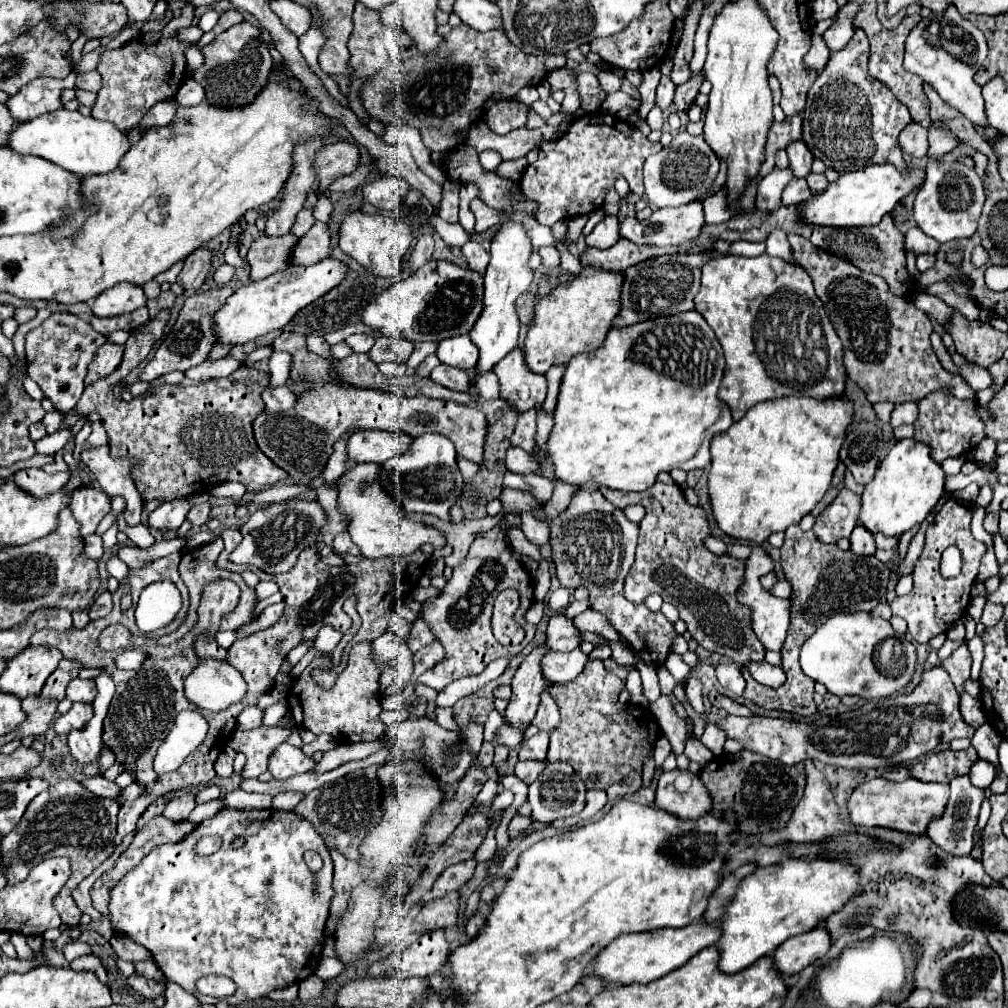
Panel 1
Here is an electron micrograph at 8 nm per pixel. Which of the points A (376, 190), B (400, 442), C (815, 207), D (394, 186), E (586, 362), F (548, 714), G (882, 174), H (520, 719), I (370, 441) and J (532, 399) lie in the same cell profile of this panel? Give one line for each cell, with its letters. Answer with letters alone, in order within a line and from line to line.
A D
B I
C G
E
F
H
J

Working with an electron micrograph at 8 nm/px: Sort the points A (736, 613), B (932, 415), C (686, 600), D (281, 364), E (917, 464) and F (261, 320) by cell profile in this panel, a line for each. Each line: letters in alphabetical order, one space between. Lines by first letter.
A C
B
D
E
F

